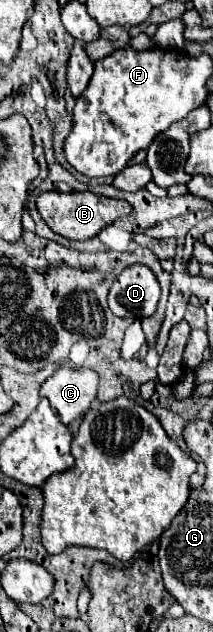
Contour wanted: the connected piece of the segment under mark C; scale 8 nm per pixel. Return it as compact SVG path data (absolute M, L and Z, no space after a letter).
M58 368L40 388L40 396L50 400L52 410L64 424L70 424L78 416L90 410L98 392L98 374L90 368Z

